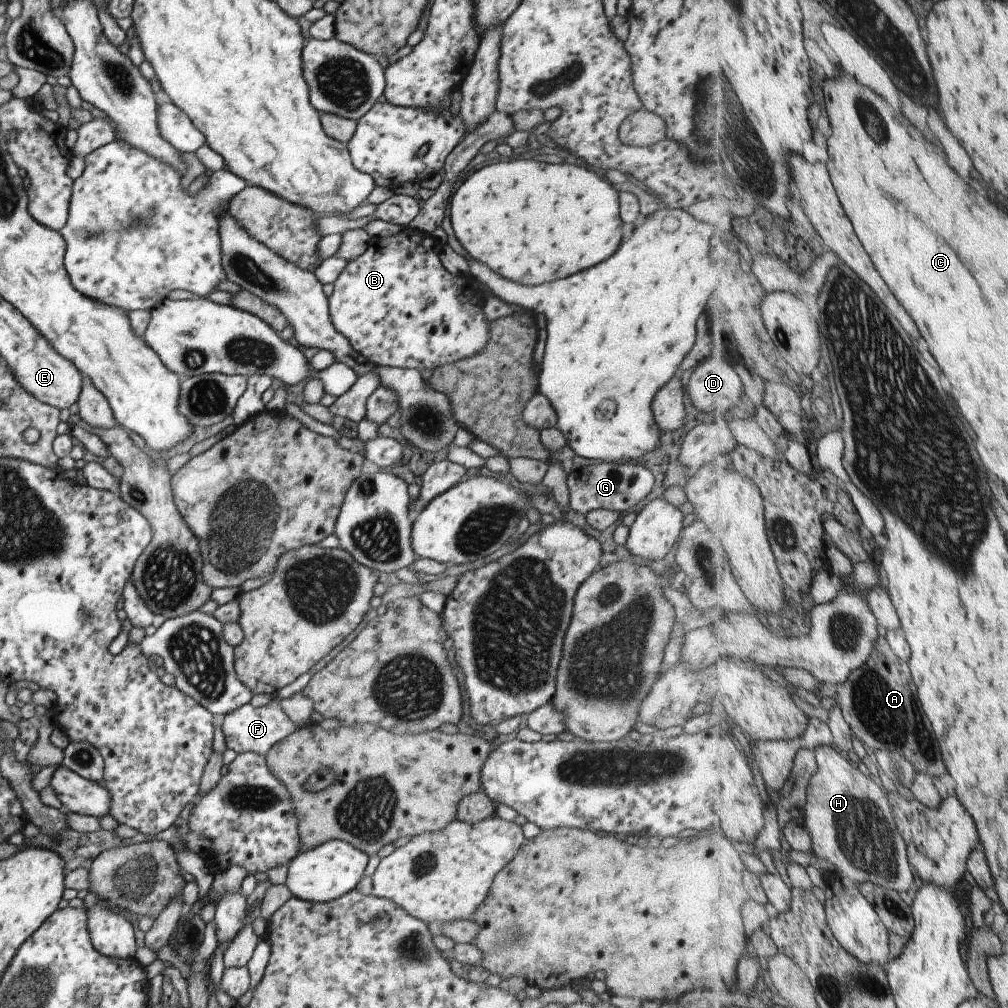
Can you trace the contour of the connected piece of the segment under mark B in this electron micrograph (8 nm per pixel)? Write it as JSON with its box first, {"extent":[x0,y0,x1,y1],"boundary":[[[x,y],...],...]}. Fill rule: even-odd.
{"extent":[327,228,490,373],"boundary":[[[403,228],[394,235],[370,239],[367,242],[364,252],[353,260],[350,260],[332,282],[333,291],[327,298],[331,324],[339,334],[342,334],[347,339],[351,350],[357,352],[361,358],[365,358],[365,361],[369,362],[369,364],[383,367],[417,369],[425,373],[438,366],[447,366],[447,364],[463,360],[463,358],[471,358],[473,354],[481,352],[487,344],[487,340],[489,340],[490,321],[485,320],[485,314],[483,314],[482,303],[484,302],[484,292],[481,291],[477,280],[473,276],[465,275],[463,278],[458,278],[447,272],[447,269],[441,266],[438,254],[438,247],[429,236],[417,232],[413,233]]]}

